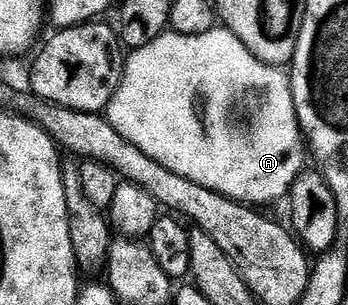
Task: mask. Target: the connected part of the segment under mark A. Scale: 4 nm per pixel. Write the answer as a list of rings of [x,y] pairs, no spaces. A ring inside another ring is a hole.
[[[223,27],[206,31],[206,35],[178,35],[166,31],[158,39],[154,39],[154,43],[146,43],[146,47],[131,50],[124,63],[124,78],[120,81],[120,86],[112,97],[112,102],[108,104],[106,116],[114,127],[114,131],[118,131],[118,135],[122,135],[127,141],[134,143],[134,147],[138,147],[143,153],[150,155],[150,159],[160,161],[162,167],[166,167],[202,187],[213,189],[215,193],[221,193],[232,201],[239,201],[241,205],[264,207],[260,205],[280,201],[283,197],[285,200],[291,194],[294,179],[298,179],[298,175],[305,168],[306,141],[302,136],[300,120],[296,118],[291,76],[279,65],[262,63],[233,33]]]

